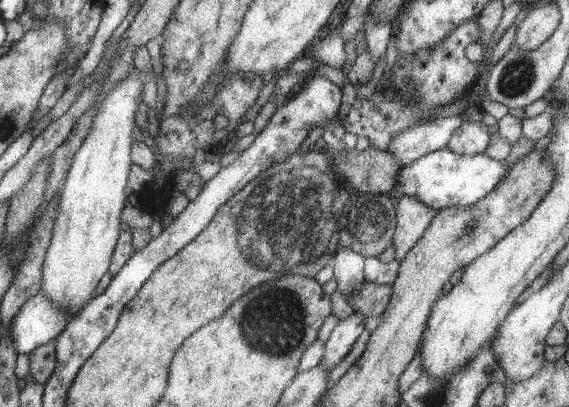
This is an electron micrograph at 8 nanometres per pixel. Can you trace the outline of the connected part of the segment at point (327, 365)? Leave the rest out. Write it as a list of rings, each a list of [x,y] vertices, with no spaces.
[[[359,312],[351,314],[348,318],[341,319],[339,325],[331,332],[329,340],[324,344],[325,352],[321,360],[321,366],[327,372],[331,372],[337,364],[341,364],[341,360],[351,352],[353,344],[365,330],[363,320],[365,320],[363,314]]]

